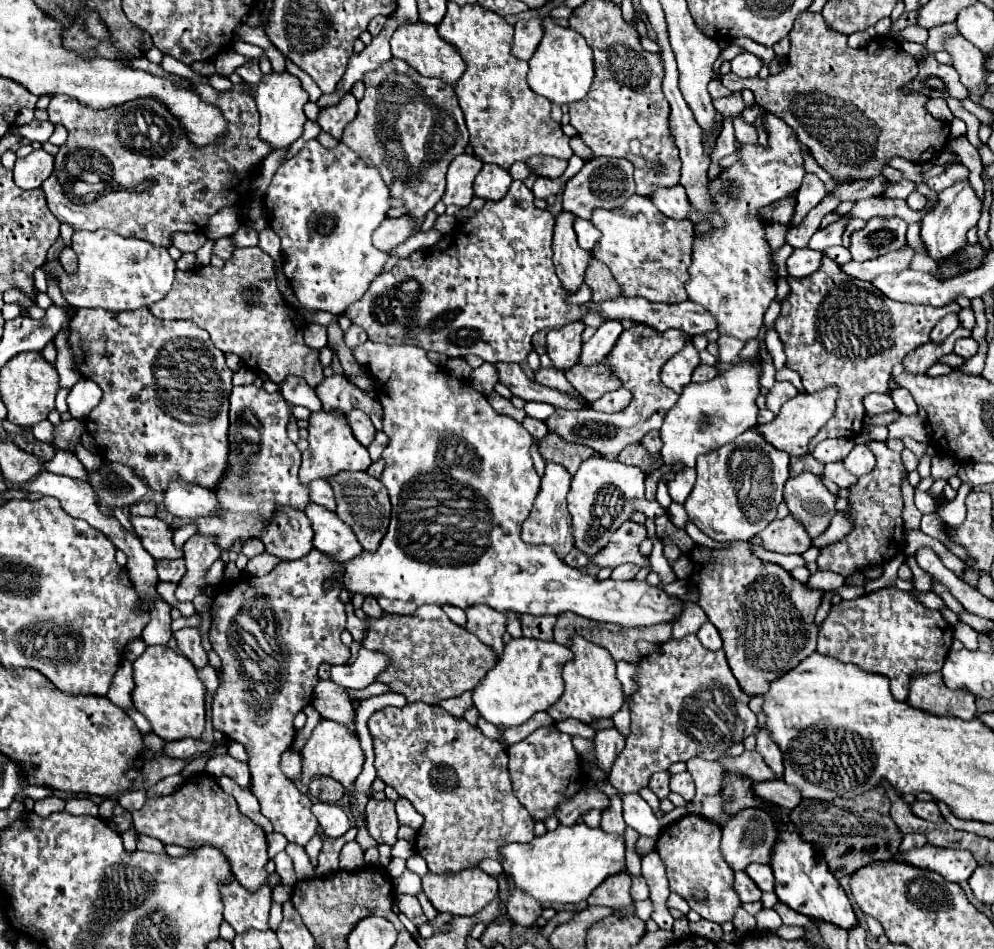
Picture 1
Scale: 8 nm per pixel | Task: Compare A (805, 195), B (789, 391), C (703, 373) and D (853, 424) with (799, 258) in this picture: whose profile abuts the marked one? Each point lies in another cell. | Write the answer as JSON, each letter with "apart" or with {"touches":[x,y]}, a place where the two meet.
{"A":"apart","B":"apart","C":"apart","D":{"touches":[808,275]}}

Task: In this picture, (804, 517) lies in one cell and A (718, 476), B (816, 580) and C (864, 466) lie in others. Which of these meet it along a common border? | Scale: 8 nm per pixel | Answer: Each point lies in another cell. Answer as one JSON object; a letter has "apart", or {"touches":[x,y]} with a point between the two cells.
{"A":{"touches":[783,488]},"B":"apart","C":"apart"}

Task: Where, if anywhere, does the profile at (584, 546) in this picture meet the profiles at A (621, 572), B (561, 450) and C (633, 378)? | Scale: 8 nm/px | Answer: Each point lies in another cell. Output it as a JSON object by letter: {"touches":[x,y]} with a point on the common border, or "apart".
{"A":"apart","B":{"touches":[581,463]},"C":{"touches":[605,456]}}

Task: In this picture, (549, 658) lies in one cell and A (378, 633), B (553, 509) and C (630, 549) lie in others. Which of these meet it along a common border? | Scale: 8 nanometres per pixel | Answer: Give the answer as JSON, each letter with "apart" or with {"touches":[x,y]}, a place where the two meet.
{"A":{"touches":[484,675]},"B":"apart","C":"apart"}

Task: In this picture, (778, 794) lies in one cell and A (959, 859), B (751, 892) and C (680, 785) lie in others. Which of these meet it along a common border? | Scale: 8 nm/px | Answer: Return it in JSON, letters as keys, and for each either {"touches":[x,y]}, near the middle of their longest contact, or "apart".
{"A":"apart","B":"apart","C":"apart"}

